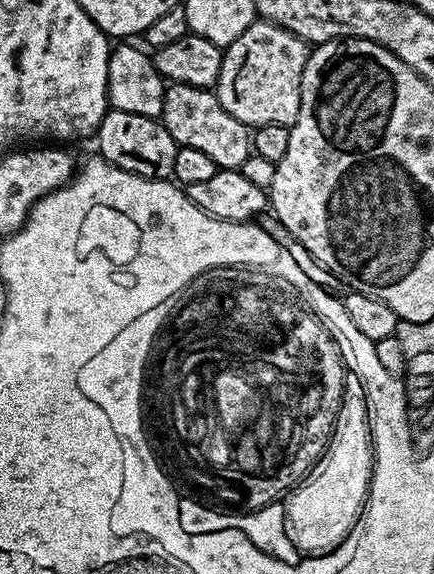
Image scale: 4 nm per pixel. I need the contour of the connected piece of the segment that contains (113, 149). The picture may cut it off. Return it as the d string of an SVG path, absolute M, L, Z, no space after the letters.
M109 109L104 115L100 129L94 135L100 141L99 157L112 166L137 174L143 178L168 180L174 172L174 156L178 149L174 136L164 126L163 121L146 116L134 116L134 112Z

